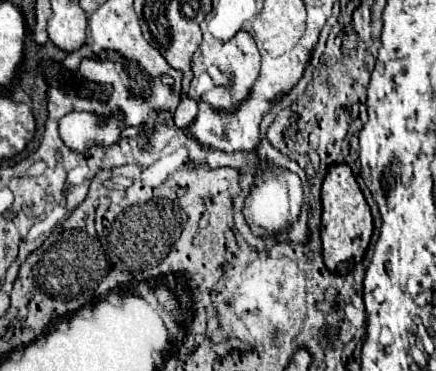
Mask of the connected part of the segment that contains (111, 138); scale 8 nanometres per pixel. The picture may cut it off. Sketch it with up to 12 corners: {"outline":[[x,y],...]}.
{"outline":[[92,113],[60,119],[60,137],[74,151],[136,137],[120,117],[98,125]]}

